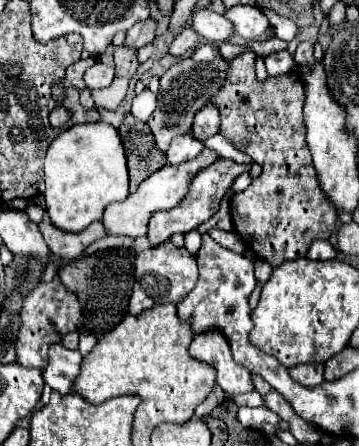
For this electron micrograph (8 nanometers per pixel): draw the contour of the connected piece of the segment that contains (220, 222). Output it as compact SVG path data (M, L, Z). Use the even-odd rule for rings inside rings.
M228 198L222 200L222 208L220 212L216 212L216 216L212 220L208 220L206 224L202 224L198 228L200 234L206 234L210 228L222 228L222 230L232 230L232 218L230 218L230 210L228 210Z

